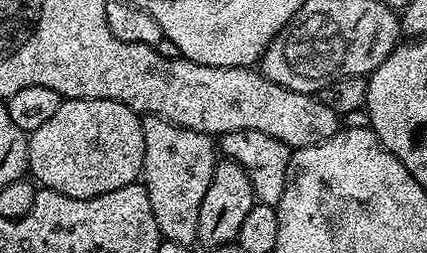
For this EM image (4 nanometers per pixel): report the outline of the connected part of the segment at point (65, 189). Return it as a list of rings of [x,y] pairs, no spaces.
[[[67,98],[40,128],[29,131],[26,143],[28,174],[39,187],[55,190],[69,198],[95,198],[138,182],[144,164],[142,118],[132,108],[103,98]]]

